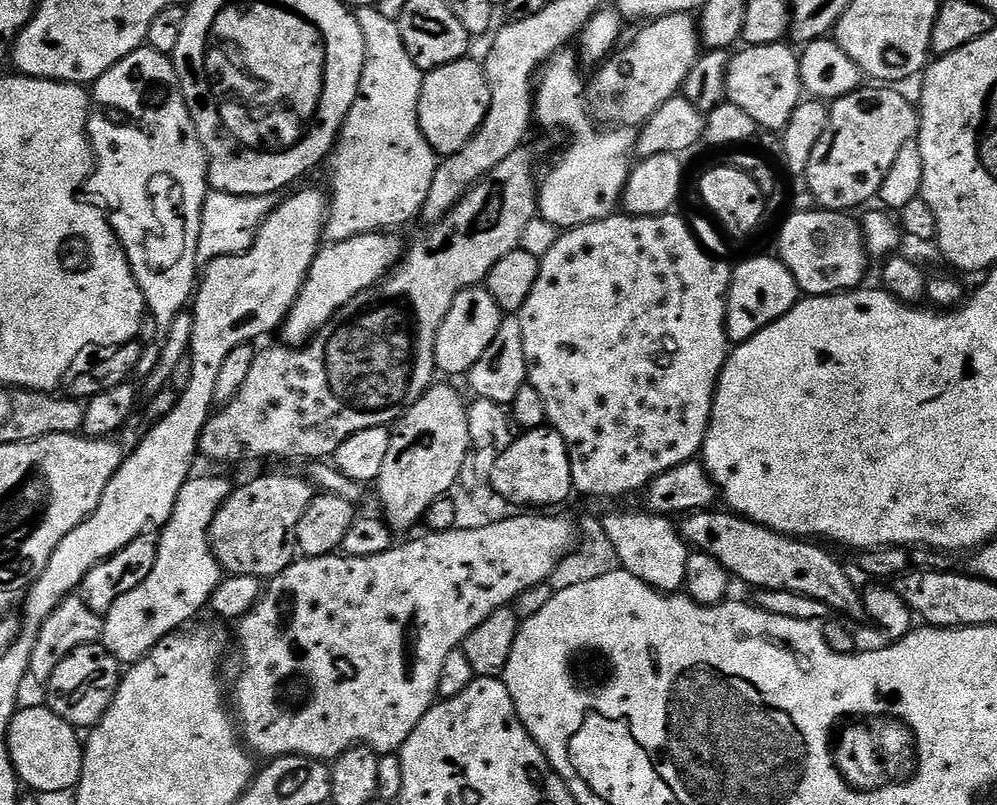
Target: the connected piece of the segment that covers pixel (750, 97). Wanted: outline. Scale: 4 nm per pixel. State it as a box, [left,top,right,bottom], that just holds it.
[726,43,805,133]

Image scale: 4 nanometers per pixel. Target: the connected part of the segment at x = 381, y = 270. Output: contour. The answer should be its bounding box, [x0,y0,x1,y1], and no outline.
[282,230,406,346]

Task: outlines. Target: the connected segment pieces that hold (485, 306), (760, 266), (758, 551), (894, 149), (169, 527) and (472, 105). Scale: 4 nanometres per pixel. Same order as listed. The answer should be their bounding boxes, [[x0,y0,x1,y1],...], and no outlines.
[[434,286,502,377],[726,255,802,342],[680,510,867,622],[806,86,920,210],[102,475,234,648],[418,59,490,157]]

